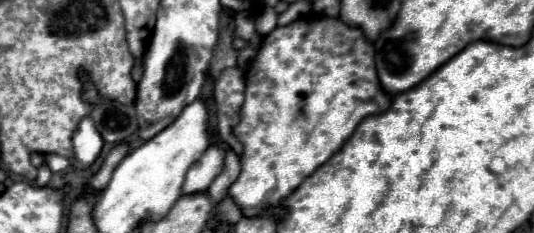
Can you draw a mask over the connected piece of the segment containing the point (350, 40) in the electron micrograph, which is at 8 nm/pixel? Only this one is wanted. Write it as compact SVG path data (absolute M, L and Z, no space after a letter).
M312 17L312 19L298 19L290 25L284 25L284 27L276 27L274 31L270 31L266 37L264 37L264 43L256 55L256 59L252 61L248 73L246 73L246 107L242 105L240 109L240 123L234 127L234 135L238 137L238 141L244 145L244 153L240 157L240 165L242 165L242 171L240 171L240 177L236 179L236 183L228 189L228 195L242 207L242 213L246 217L252 217L252 215L260 215L260 213L266 213L270 211L272 217L276 217L276 213L280 211L278 209L278 203L280 199L288 197L310 173L314 173L314 169L318 169L322 163L326 163L348 139L350 135L354 133L354 129L358 127L358 123L368 117L368 115L374 115L374 113L382 113L390 107L392 103L392 97L382 89L380 85L380 79L378 79L378 73L376 73L376 63L374 63L374 45L372 41L366 39L364 31L360 27L354 27L354 25L346 25L342 19L338 17Z

